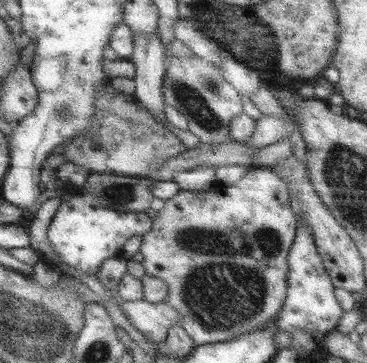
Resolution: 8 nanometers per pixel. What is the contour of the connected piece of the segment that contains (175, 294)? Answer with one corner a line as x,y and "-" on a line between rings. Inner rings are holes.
254,167
247,172
243,179
230,186
217,186
209,191
181,190
173,199
166,200
164,207
157,212
153,228
142,238
139,249
144,256
142,264
145,265
149,275
161,277
161,279
165,279
169,283
167,303
173,305
183,315
183,327
195,339
195,343
198,346
207,343
224,343
225,341
231,341
231,339
237,339
237,337
241,337
245,333
259,331
263,327
271,325
277,319
288,298
289,274
291,273
289,254
298,235
299,221
295,211
293,211
293,207
291,207
289,185
283,181
277,172
273,171
272,167

